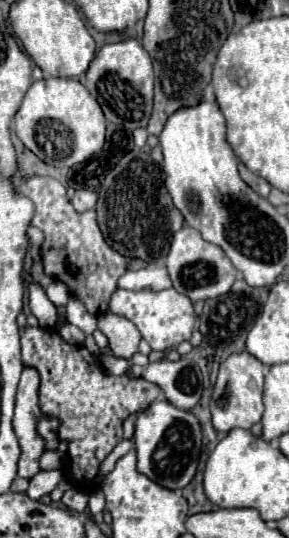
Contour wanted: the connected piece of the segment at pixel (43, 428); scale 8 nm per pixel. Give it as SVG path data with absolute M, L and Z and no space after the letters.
M42 416L38 420L36 432L44 440L44 450L56 450L58 448L58 444L60 444L58 426L60 426L60 422L56 418L50 418L50 416Z

